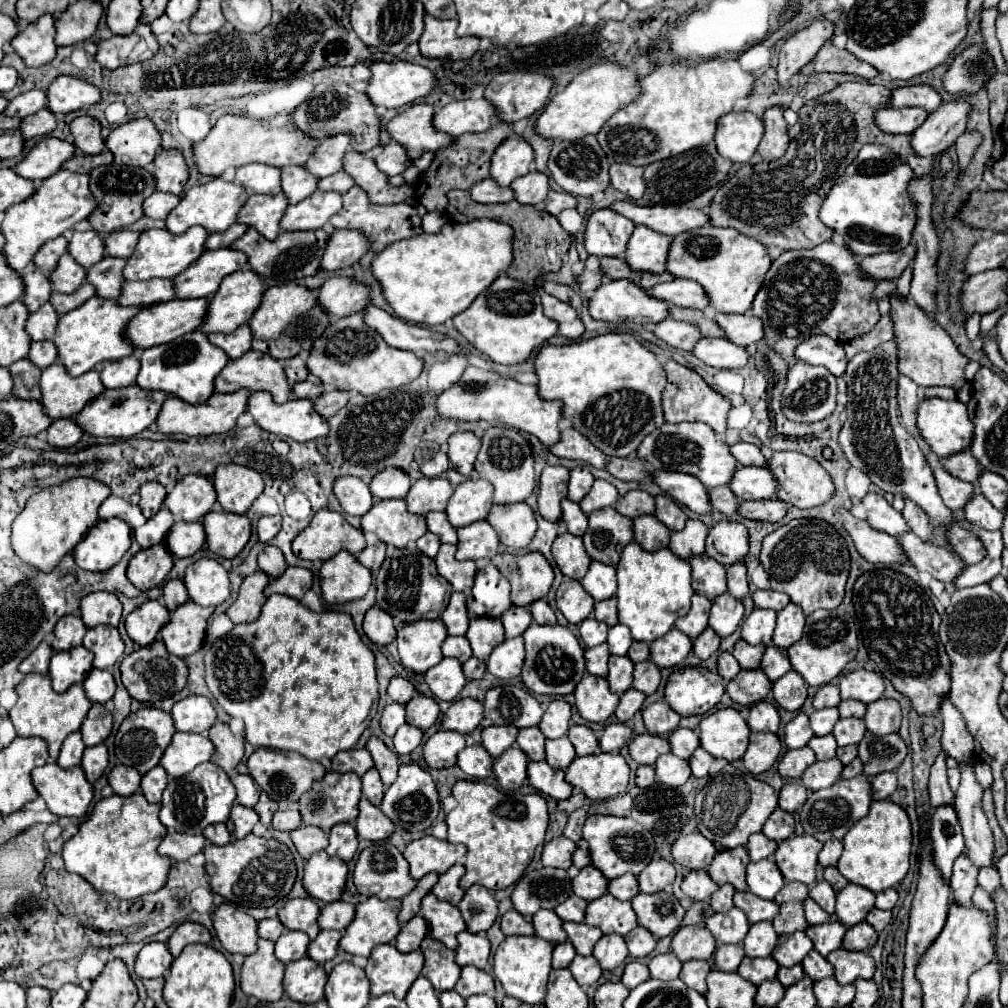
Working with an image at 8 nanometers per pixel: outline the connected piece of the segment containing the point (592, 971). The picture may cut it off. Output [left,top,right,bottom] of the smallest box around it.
[569,956,601,988]

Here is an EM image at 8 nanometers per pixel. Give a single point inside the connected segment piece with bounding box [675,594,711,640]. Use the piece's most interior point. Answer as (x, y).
(696, 620)

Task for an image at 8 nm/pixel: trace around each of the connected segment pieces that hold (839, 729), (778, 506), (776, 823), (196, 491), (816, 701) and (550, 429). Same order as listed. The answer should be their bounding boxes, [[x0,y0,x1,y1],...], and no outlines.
[[833,718,867,746],[737,498,787,522],[763,808,795,842],[165,474,215,522],[813,684,841,710],[437,366,561,446]]

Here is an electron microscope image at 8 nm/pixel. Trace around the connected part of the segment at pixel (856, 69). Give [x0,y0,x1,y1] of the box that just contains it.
[799,42,879,78]

